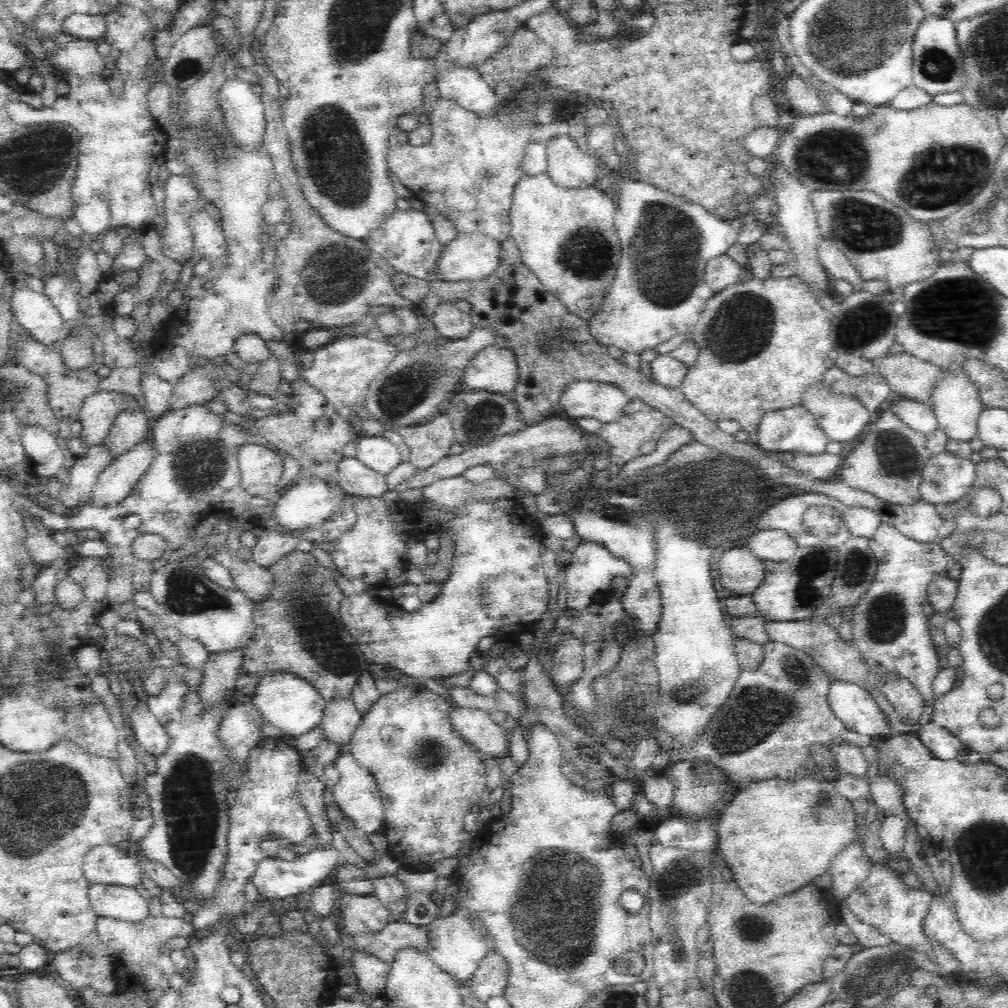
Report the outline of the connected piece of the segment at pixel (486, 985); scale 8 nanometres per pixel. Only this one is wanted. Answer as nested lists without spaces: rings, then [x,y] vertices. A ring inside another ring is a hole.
[[[490,950],[480,960],[478,968],[470,978],[472,996],[480,998],[484,1004],[494,996],[502,996],[508,986],[508,976],[510,976],[510,968],[506,958],[500,952]]]

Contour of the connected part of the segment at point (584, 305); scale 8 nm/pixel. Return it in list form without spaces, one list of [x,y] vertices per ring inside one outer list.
[[[548,174],[524,176],[514,190],[510,210],[510,238],[522,254],[522,262],[534,272],[562,306],[592,320],[604,302],[620,262],[620,236],[614,222],[616,204],[598,188],[560,188]]]

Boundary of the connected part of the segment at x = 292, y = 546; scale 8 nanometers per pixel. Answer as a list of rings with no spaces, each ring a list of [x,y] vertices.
[[[266,530],[256,538],[256,546],[252,548],[252,562],[270,568],[278,564],[280,558],[294,552],[298,544],[300,544],[300,538],[292,536],[292,532]]]

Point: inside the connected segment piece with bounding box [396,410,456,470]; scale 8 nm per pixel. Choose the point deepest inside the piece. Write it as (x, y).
(429, 442)

